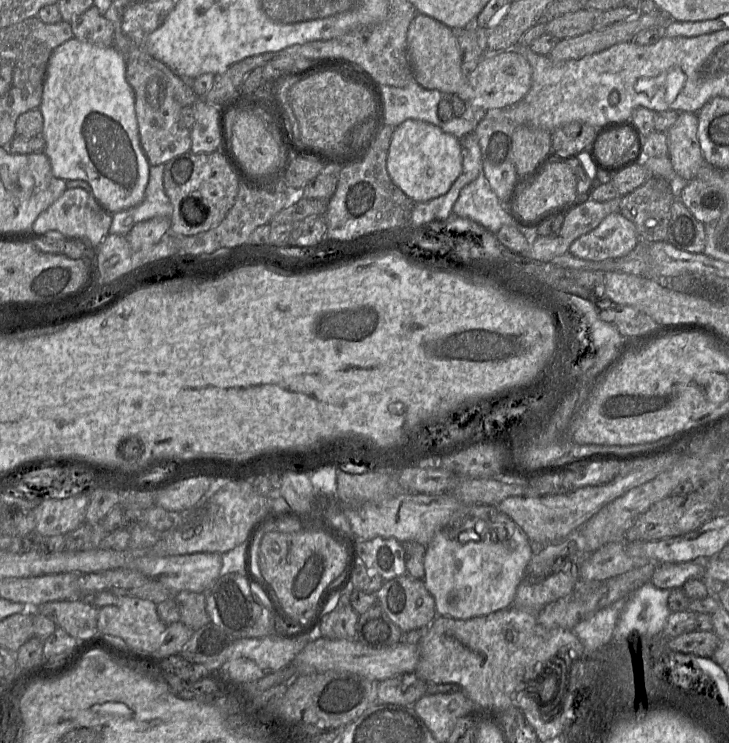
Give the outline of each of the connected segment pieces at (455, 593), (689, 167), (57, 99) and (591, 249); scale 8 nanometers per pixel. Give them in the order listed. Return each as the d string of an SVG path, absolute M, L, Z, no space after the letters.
M473 504L460 508L426 545L423 581L434 598L437 616L465 620L511 607L535 547L495 507Z
M679 112L676 122L666 132L668 156L673 169L676 175L688 182L696 178L704 163L697 130L697 113Z
M73 37L50 56L38 108L43 116L44 154L49 158L53 175L65 181L87 182L94 198L110 214L138 205L149 180L150 164L140 143L135 96L125 74L126 58L116 48L101 47Z
M614 212L596 228L578 237L568 252L581 259L601 261L630 253L638 242L635 225L619 212Z

